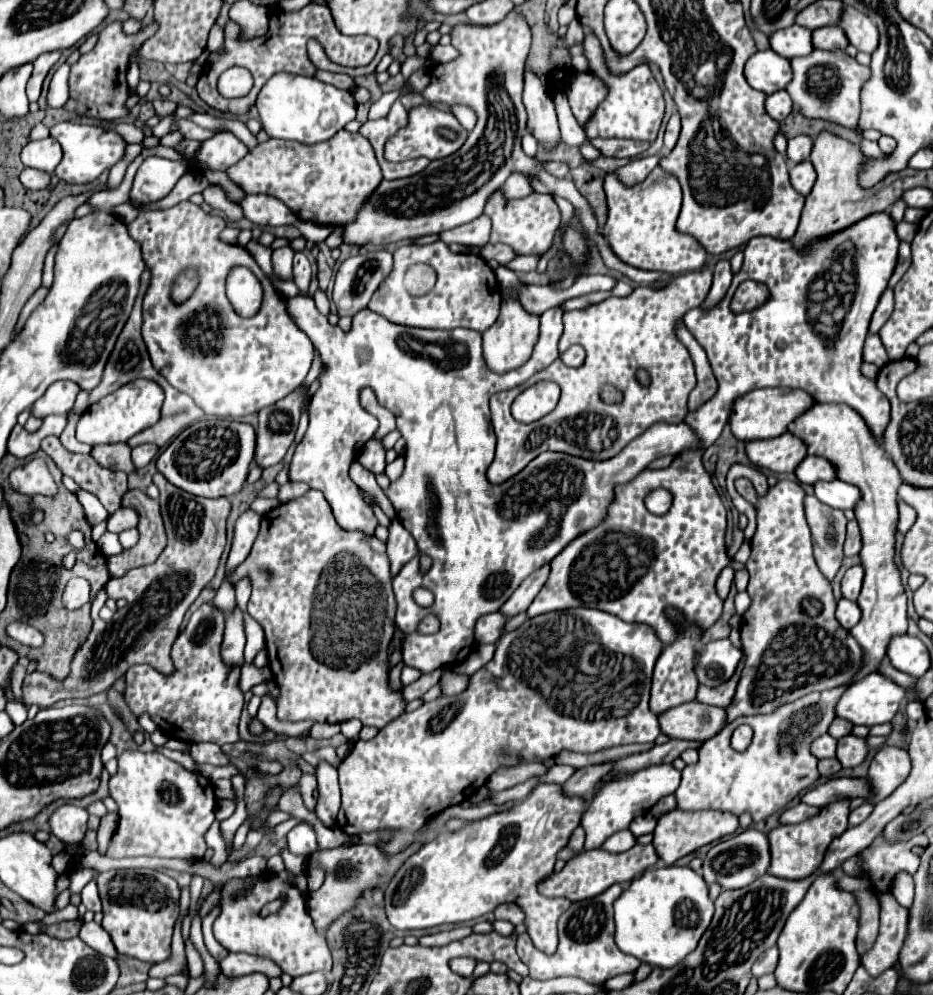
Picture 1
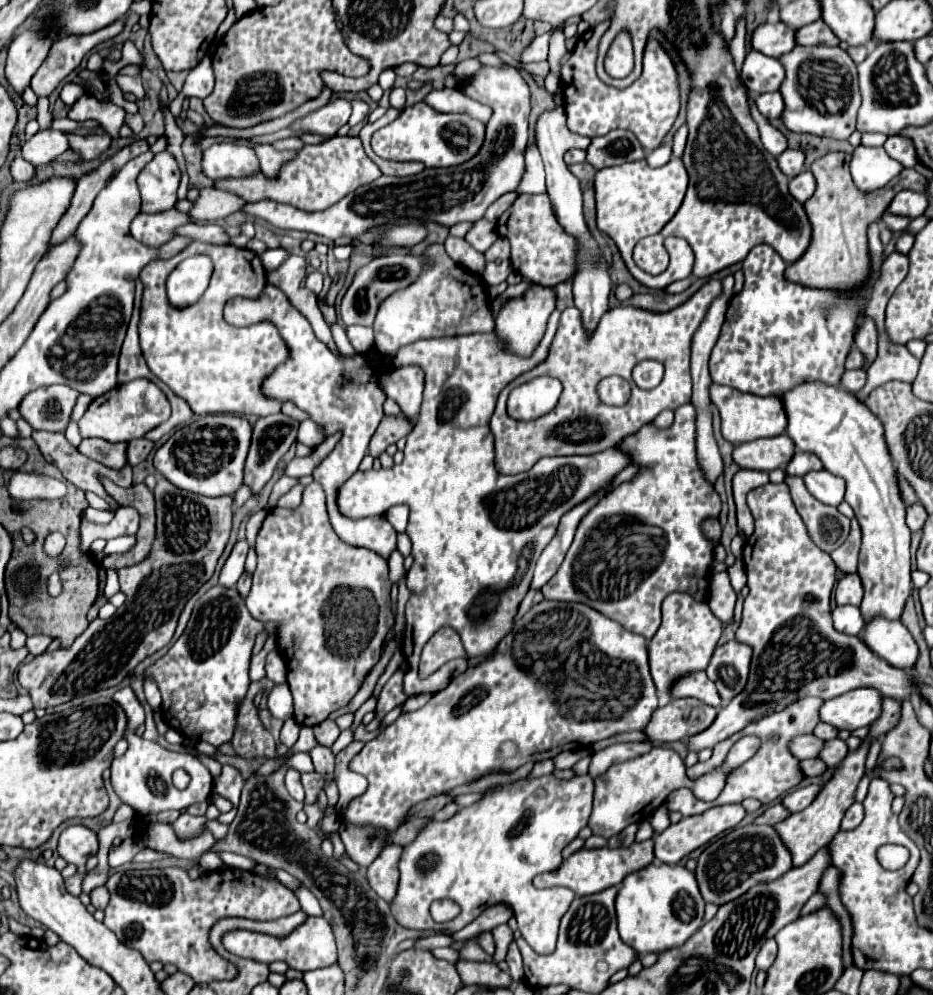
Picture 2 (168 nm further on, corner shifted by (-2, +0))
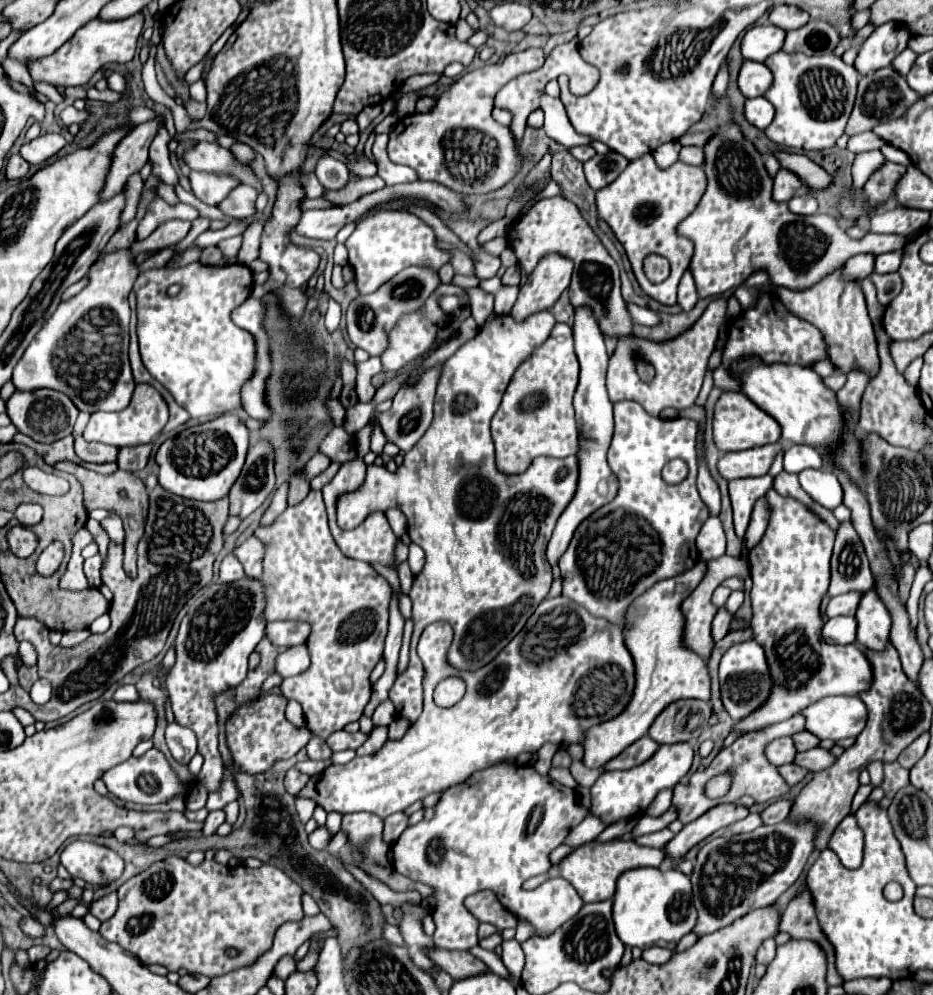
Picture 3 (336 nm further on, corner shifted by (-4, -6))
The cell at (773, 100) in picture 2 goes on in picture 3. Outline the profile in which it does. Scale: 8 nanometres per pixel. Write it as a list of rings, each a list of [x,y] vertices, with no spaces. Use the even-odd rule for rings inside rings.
[[[762,96],[750,98],[744,102],[744,116],[752,126],[764,130],[770,124],[770,120],[774,118],[774,106]]]

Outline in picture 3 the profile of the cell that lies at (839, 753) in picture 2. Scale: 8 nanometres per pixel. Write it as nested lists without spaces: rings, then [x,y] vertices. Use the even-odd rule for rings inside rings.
[[[812,748],[812,750],[806,750],[806,752],[796,752],[796,758],[794,758],[794,764],[810,770],[810,772],[820,772],[822,768],[830,766],[830,762],[834,762],[836,758],[824,750],[824,748]]]

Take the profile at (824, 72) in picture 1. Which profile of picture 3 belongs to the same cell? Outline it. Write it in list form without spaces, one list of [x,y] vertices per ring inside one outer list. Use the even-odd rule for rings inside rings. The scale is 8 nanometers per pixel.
[[[780,50],[774,56],[768,56],[764,64],[774,76],[772,86],[766,90],[764,98],[776,110],[772,124],[764,130],[764,134],[776,144],[796,150],[832,148],[844,134],[846,120],[852,112],[856,86],[860,80],[858,72],[854,72],[852,66],[844,64],[842,58],[834,54],[798,56]]]

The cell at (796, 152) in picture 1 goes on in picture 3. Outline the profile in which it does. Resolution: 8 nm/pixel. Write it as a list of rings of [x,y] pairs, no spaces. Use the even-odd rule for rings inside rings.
[[[780,170],[774,178],[774,188],[772,188],[772,198],[776,202],[790,202],[798,190],[802,188],[802,182],[798,180],[798,176],[794,176],[792,172]]]

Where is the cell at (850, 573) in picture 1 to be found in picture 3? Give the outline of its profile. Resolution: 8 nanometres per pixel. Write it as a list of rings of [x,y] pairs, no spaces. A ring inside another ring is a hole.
[[[850,592],[850,594],[842,594],[842,596],[830,598],[830,602],[826,606],[826,616],[828,618],[834,618],[834,616],[854,616],[860,598],[862,598],[862,594],[858,594],[858,592]]]

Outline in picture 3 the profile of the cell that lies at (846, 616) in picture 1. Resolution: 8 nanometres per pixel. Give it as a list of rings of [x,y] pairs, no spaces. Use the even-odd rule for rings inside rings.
[[[848,616],[830,618],[822,628],[822,640],[828,644],[854,644],[856,642],[856,620]]]

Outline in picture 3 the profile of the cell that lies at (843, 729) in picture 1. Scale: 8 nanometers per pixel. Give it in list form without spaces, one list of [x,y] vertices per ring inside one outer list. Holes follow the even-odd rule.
[[[806,730],[796,732],[796,734],[792,736],[792,740],[794,740],[796,750],[810,750],[810,748],[818,746],[818,742],[820,742],[820,740],[818,740],[814,734],[810,734],[810,732],[806,732]]]

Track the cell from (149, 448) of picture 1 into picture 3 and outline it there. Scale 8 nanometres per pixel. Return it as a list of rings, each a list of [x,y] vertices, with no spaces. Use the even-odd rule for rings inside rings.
[[[144,444],[144,446],[126,446],[118,450],[118,468],[120,470],[128,470],[128,472],[138,472],[146,466],[148,456],[150,456],[152,444]]]

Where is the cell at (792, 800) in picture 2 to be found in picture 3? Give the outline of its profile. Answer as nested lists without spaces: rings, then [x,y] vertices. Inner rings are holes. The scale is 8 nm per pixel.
[[[786,800],[772,802],[770,806],[766,806],[766,808],[760,812],[762,824],[778,824],[778,822],[782,822],[784,818],[788,818],[790,808],[792,808],[792,802],[786,802]]]

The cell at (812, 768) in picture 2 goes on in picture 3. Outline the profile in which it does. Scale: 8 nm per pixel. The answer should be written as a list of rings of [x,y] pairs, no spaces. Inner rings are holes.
[[[784,764],[784,766],[778,768],[778,772],[786,780],[786,784],[790,784],[790,786],[798,784],[806,776],[806,770],[804,768],[798,768],[796,764]]]

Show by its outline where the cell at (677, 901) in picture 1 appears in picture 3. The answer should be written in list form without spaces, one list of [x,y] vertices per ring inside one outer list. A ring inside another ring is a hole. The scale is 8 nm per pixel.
[[[658,868],[626,870],[616,882],[616,894],[614,894],[614,900],[612,900],[612,920],[614,920],[614,926],[616,926],[618,938],[626,946],[638,946],[640,950],[660,946],[660,948],[674,950],[678,940],[684,934],[688,934],[696,924],[696,912],[694,912],[694,906],[692,906],[690,878],[684,876],[680,870],[666,870],[666,872],[662,872]]]

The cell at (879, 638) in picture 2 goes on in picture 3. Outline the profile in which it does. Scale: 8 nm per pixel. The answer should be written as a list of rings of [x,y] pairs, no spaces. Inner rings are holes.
[[[864,592],[856,610],[858,644],[868,650],[882,650],[890,640],[890,612],[872,592]]]

